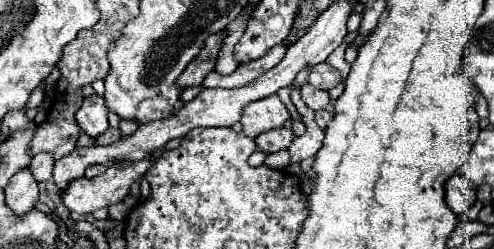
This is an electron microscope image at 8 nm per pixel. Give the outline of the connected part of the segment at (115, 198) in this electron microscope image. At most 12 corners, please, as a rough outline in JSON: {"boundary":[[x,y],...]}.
{"boundary":[[151,153],[69,183],[69,211],[93,213],[121,203],[151,167]]}

